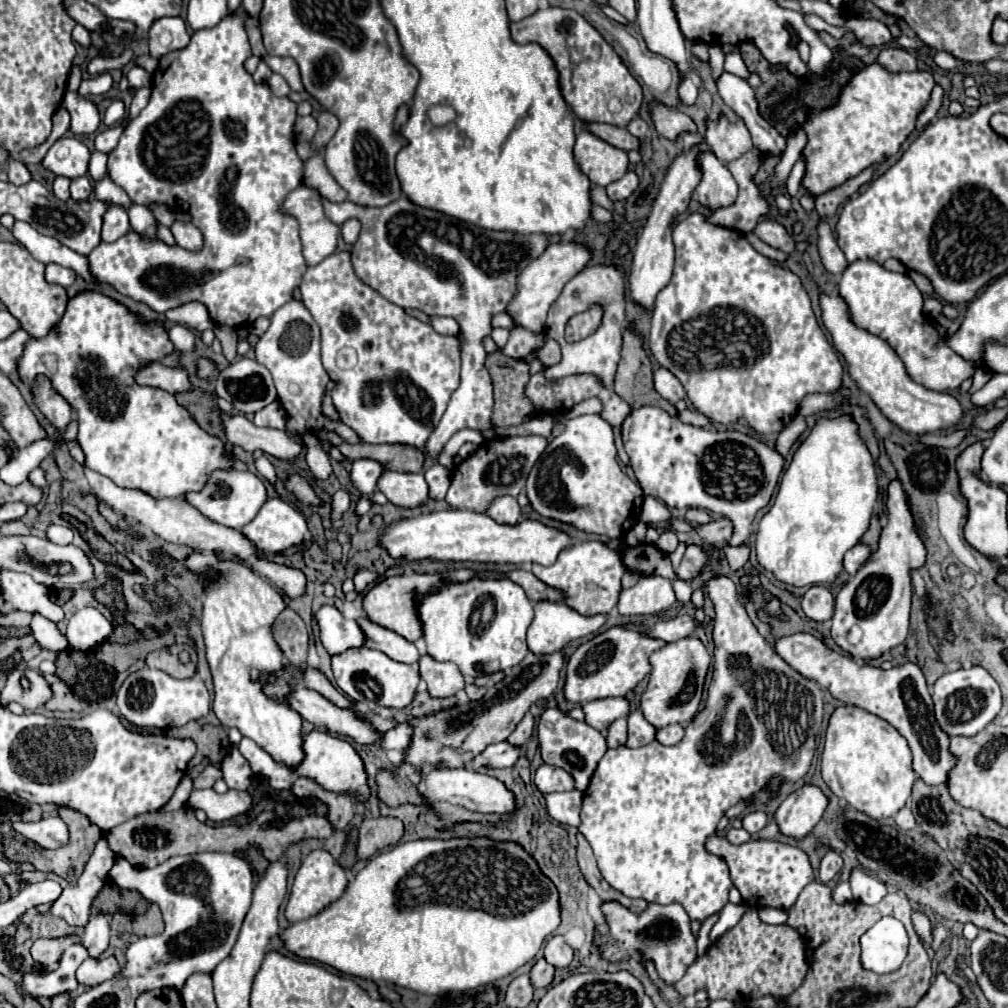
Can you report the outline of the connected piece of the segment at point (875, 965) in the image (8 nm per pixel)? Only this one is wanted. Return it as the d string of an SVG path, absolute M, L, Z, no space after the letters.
M895 917L879 919L861 941L863 967L873 973L893 973L907 957L909 937Z

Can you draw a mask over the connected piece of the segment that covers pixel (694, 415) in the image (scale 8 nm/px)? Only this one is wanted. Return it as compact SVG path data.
M685 409L685 411L681 411L681 413L679 413L679 419L681 419L683 423L695 425L695 427L709 427L709 425L711 425L711 421L709 421L705 415L701 415L699 411L695 411L695 409Z

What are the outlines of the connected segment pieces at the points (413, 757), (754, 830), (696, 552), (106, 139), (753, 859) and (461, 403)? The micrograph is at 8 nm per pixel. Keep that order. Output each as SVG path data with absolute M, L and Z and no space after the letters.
M555 651L551 655L527 653L527 657L505 673L505 679L487 689L485 697L467 705L457 705L437 715L427 715L415 721L415 745L407 751L405 761L421 767L425 761L441 763L441 767L459 767L479 755L489 743L507 739L523 715L537 703L551 699L557 685L559 673L565 665L565 653Z
M751 811L743 817L743 829L751 835L757 835L767 825L767 817L763 811Z
M689 545L687 551L685 551L685 555L683 555L681 565L679 565L677 571L675 571L675 575L677 575L679 579L683 579L683 581L689 579L689 577L693 577L693 575L699 575L701 567L703 567L707 561L709 561L709 557L707 557L707 551L705 551L703 547Z
M119 125L109 127L109 129L103 131L103 133L97 133L97 137L95 137L95 151L101 151L101 153L109 155L109 153L117 147L121 133L123 133L123 129L121 129Z
M711 835L705 841L705 849L723 857L731 869L731 879L749 907L775 907L791 909L805 885L813 881L813 869L809 857L799 849L779 841L751 839L743 845L731 845L723 835Z
M461 373L459 387L453 391L445 415L441 417L439 425L435 427L435 431L431 433L431 437L425 443L425 465L423 465L423 469L429 469L433 463L437 463L439 453L443 451L445 443L459 429L471 427L471 429L479 429L485 435L485 439L495 437L495 431L493 431L493 425L491 425L491 409L493 409L493 385L491 385L489 373Z

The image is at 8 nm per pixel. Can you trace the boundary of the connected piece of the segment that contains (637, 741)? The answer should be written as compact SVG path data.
M635 711L629 715L629 737L627 737L626 745L629 747L643 747L649 741L655 739L655 727L649 725L643 717L641 711Z

